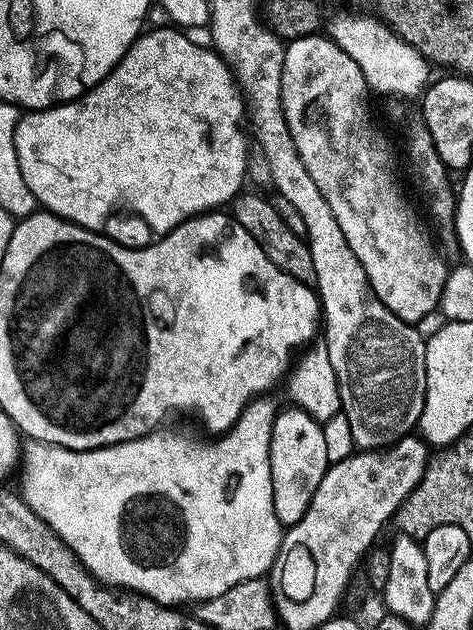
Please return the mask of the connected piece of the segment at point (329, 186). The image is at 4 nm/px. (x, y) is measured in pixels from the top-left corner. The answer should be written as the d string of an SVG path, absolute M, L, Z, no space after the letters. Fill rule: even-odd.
M313 36L311 38L303 38L297 42L287 43L285 52L285 74L282 76L282 100L284 101L285 114L289 122L289 128L293 133L293 138L296 141L297 148L301 154L302 162L306 164L308 172L313 176L314 183L318 184L318 188L322 195L326 198L330 209L334 212L339 227L342 228L343 235L346 236L346 241L350 244L350 248L354 250L354 254L358 256L359 263L366 270L366 275L369 276L369 282L373 286L374 292L378 296L378 300L382 302L399 320L409 322L411 324L421 324L432 313L439 311L440 300L443 298L443 290L446 288L450 266L440 259L440 254L436 251L436 246L432 243L432 238L428 235L426 227L420 223L420 218L416 215L414 207L408 203L406 195L400 191L400 178L396 175L396 154L392 151L392 142L376 127L376 122L372 119L372 102L368 81L366 76L362 76L362 68L358 68L358 64L354 64L354 60L350 60L350 56L346 56L346 52L342 52L342 48L338 48L338 44L333 42L331 37Z

